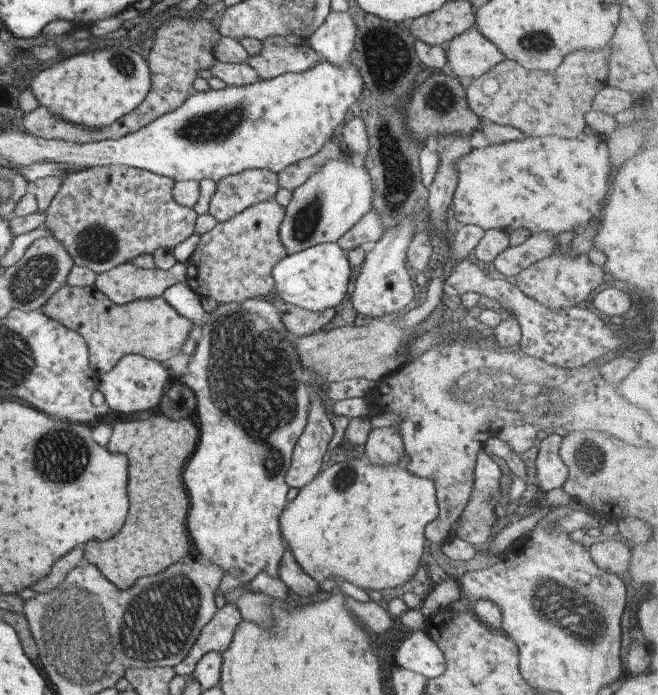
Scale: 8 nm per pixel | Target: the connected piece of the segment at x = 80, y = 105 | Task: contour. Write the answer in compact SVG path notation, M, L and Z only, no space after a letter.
M118 41L117 45L71 55L40 71L37 76L32 78L30 88L36 96L38 104L40 104L40 110L48 108L56 118L68 120L70 124L100 130L100 128L104 128L104 126L108 126L108 124L112 124L112 122L116 122L122 116L127 115L128 112L136 110L142 104L142 100L150 92L151 72L147 61L139 53L132 50L130 43Z

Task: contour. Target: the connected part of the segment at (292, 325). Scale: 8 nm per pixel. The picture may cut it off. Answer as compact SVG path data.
M292 305L290 309L282 312L282 324L290 334L300 337L322 330L334 316L334 307L323 311L309 311Z

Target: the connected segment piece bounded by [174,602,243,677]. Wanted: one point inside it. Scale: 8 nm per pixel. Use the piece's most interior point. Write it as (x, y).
(216, 636)

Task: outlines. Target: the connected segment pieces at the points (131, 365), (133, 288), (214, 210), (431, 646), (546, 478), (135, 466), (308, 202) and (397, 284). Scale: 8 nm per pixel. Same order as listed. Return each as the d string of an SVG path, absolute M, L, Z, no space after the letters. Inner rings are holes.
M129 354L123 356L120 362L110 372L99 376L97 389L104 395L106 408L120 414L134 414L143 410L152 410L160 403L168 380L167 365L146 358L142 355Z
M124 263L97 274L94 287L114 304L125 305L138 299L160 297L173 284L186 283L186 263L175 263L167 271L144 269Z
M248 169L244 170L244 172L238 172L238 174L230 174L230 176L218 180L216 187L217 189L209 202L208 214L215 218L218 223L228 222L237 214L244 212L249 206L274 200L276 192L280 188L278 173L262 169Z
M416 630L402 642L396 654L400 668L422 674L424 678L438 678L446 670L444 655L436 642L424 630Z
M556 433L541 436L536 458L537 483L545 492L563 488L568 478L569 468L560 458L562 436Z
M152 414L146 420L120 420L112 427L114 432L108 450L124 452L130 460L130 482L128 482L130 510L126 524L120 528L116 536L104 542L90 540L88 544L84 544L86 550L84 554L88 558L88 564L97 566L102 576L114 586L126 590L134 586L140 576L158 574L172 566L174 562L187 557L190 534L186 528L186 518L190 500L182 482L182 470L196 448L198 428L190 420L170 420L164 414ZM150 460L158 460L158 466L162 464L164 472L154 472ZM154 474L156 478L162 476L162 480L154 482ZM154 484L162 488L154 488Z
M350 153L346 160L328 160L310 176L308 182L293 190L293 198L285 208L279 228L280 242L287 255L320 243L337 243L364 214L374 208L374 186L363 162Z
M410 218L400 222L392 232L384 233L374 248L365 254L351 297L353 308L358 314L387 318L413 306L415 278L410 274L410 265L406 258L410 241L415 236L412 232L413 223L414 220Z

